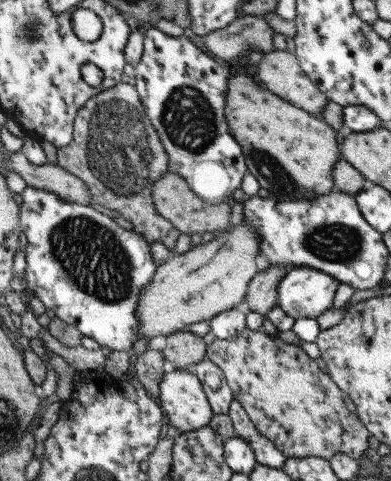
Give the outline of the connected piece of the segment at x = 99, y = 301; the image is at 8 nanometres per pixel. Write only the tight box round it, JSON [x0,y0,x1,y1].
[20,185,160,351]

